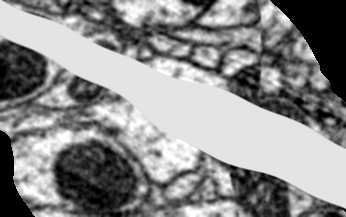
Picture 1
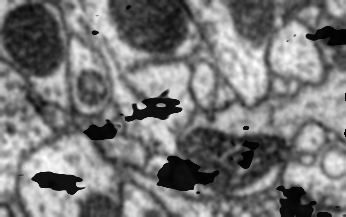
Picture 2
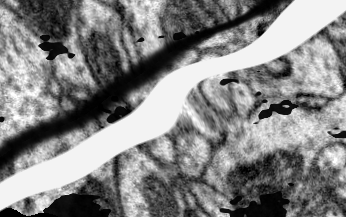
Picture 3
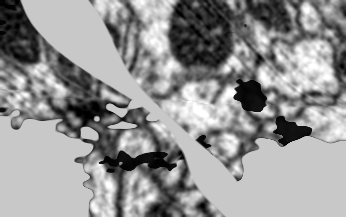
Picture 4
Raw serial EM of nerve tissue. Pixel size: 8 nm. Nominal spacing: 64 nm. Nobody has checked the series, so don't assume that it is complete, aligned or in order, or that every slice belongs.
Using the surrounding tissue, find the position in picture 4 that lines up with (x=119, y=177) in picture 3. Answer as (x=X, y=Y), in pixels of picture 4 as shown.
(x=122, y=214)

